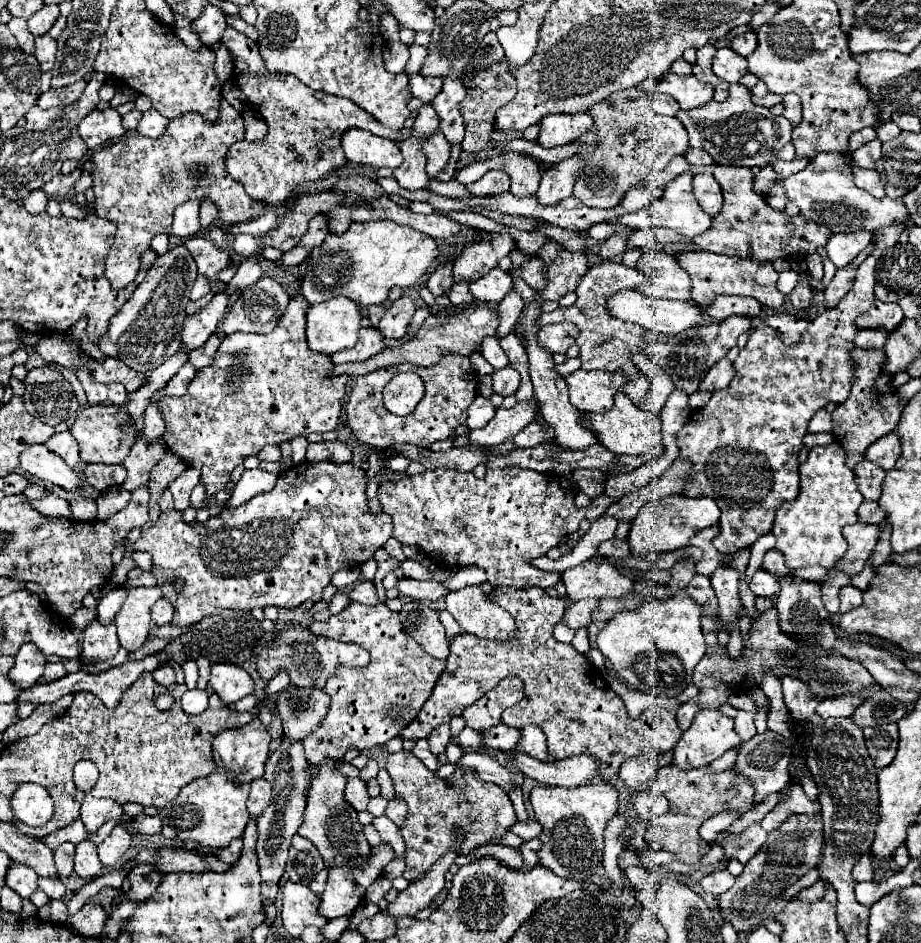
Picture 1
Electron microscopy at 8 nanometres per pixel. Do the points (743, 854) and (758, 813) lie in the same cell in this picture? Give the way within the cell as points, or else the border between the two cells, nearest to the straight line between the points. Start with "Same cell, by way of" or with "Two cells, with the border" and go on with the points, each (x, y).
Two cells, with the border (725, 836), (738, 836), (743, 831), (748, 829), (750, 825), (760, 824)

